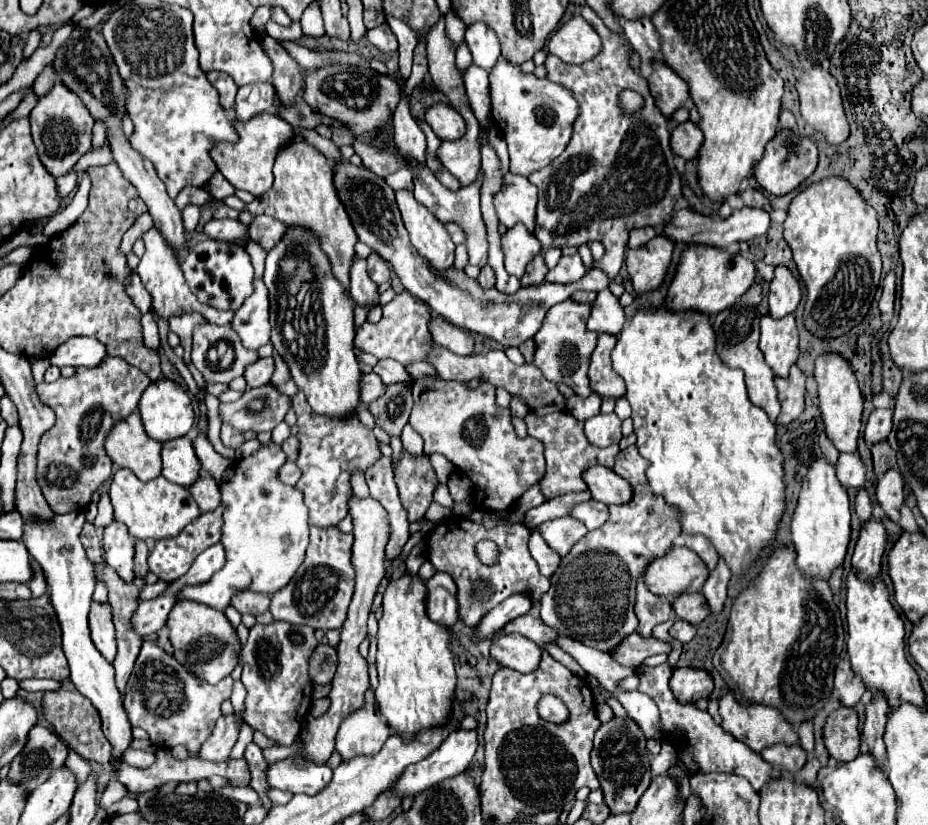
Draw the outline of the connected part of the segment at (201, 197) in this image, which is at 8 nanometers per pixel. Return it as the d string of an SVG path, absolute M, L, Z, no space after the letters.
M184 187L178 197L174 199L178 203L180 209L184 209L188 203L194 203L194 205L204 205L208 201L212 201L210 193L204 189L204 187Z

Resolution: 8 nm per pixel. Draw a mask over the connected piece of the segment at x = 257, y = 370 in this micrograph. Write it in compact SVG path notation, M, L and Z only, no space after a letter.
M266 357L266 359L258 359L256 363L248 365L244 377L248 381L248 387L262 387L268 385L272 373L274 373L276 365L274 365L274 357Z

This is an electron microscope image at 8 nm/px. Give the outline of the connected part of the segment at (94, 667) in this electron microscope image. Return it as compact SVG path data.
M84 513L54 515L52 525L26 525L22 541L26 543L32 559L38 563L38 567L46 577L50 603L56 611L62 629L62 647L70 665L70 681L98 709L102 717L102 731L106 739L112 743L112 755L118 757L124 753L124 749L128 749L132 741L132 731L122 707L122 697L114 683L114 667L100 655L100 651L94 647L90 639L88 611L96 581L94 581L94 567L86 557L82 543L78 539L82 525L84 525Z

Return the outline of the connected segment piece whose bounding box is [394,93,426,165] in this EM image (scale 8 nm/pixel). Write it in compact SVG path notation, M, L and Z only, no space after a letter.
M404 93L400 105L394 111L394 139L396 147L400 147L402 153L414 157L420 165L426 165L426 135L412 119Z

